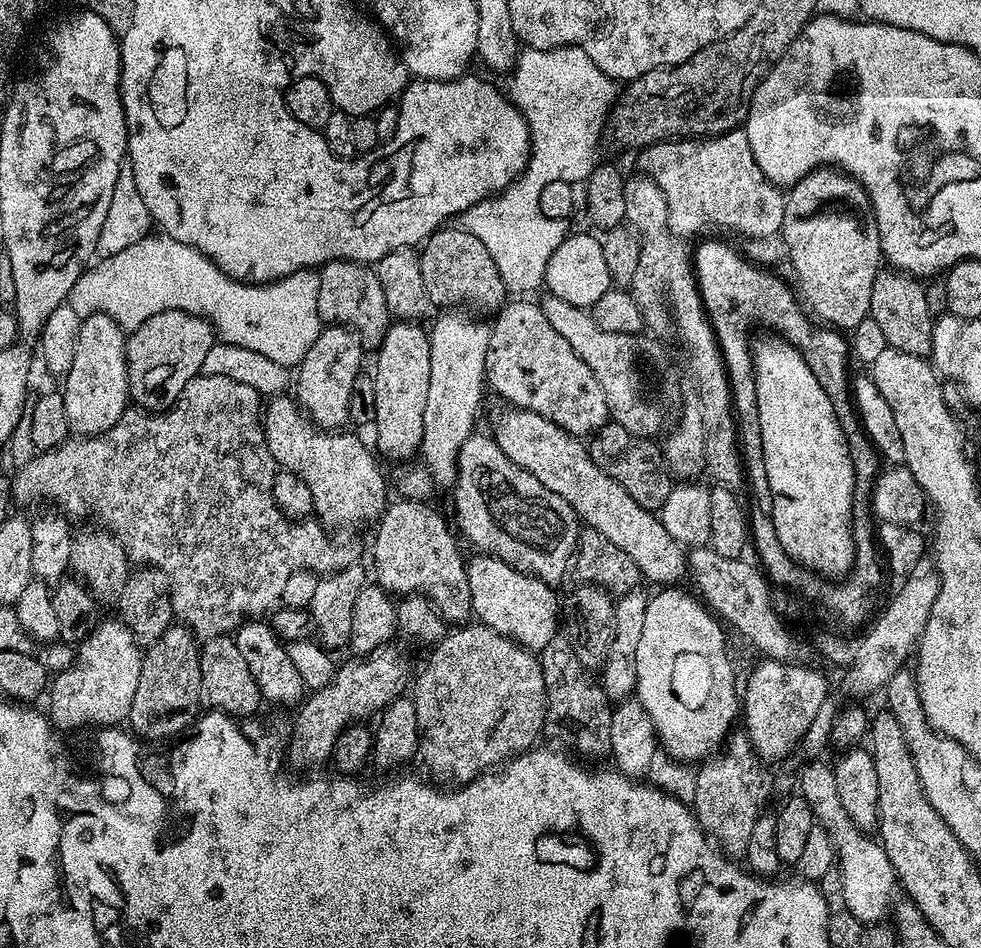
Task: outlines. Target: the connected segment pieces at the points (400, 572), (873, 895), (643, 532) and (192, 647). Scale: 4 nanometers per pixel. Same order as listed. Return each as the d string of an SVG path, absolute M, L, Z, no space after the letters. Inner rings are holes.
M393 499L385 507L384 515L375 528L376 537L372 540L372 560L376 563L375 583L385 592L400 598L425 596L449 625L460 626L473 619L465 557L460 557L460 550L456 546L457 537L450 524L448 529L447 522L428 502Z
M820 758L813 759L812 764L808 764L800 772L800 780L798 776L798 792L803 796L804 801L810 806L810 810L816 816L816 823L830 834L830 842L834 842L834 850L836 851L836 864L842 874L842 898L846 898L846 906L850 910L850 914L854 914L854 918L858 918L864 924L874 924L883 921L884 915L892 908L892 899L898 893L898 881L896 879L896 871L890 862L890 858L886 854L886 850L875 839L872 840L871 835L865 834L860 827L854 822L850 822L850 814L846 814L846 806L842 806L842 802L838 799L838 786L834 782L834 774L829 765L824 765L825 761Z
M507 409L492 430L496 445L518 467L526 470L558 498L566 498L576 515L602 538L610 538L638 566L641 577L655 586L676 586L686 576L686 552L670 536L659 515L634 502L626 490L598 466L588 454L583 441L570 435L549 419L524 409Z
M173 622L166 634L147 645L143 658L142 674L138 674L138 690L134 690L127 723L144 742L179 737L197 719L202 708L202 666L197 637L183 624Z

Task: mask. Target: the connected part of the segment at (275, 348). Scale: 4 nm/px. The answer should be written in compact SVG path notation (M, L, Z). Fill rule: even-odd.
M149 234L113 257L97 259L85 268L78 282L74 282L74 290L70 290L66 303L82 318L97 314L110 317L118 322L125 333L134 331L142 326L142 322L146 322L146 318L154 318L154 314L162 314L165 310L182 310L203 316L211 322L219 343L246 346L246 350L254 350L278 362L283 368L291 369L303 362L306 350L314 346L322 331L318 314L319 285L319 271L311 268L303 268L286 278L270 280L266 284L249 284L228 276L213 260L206 258L206 254L194 246L186 246L186 242L178 242L178 238L163 234Z

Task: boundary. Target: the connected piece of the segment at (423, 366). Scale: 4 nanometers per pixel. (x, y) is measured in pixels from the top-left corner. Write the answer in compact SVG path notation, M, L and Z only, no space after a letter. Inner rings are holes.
M406 320L389 323L380 347L374 352L374 431L379 455L388 460L408 462L420 451L422 413L426 411L426 393L430 391L429 333L420 327L419 323Z

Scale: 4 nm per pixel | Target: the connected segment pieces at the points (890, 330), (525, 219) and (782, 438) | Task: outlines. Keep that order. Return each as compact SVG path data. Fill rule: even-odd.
M882 270L874 278L874 290L870 294L870 318L878 322L882 335L890 348L925 358L932 355L932 325L934 318L930 306L926 306L925 285L907 272Z
M525 47L516 58L516 66L511 73L512 92L510 99L524 115L528 123L528 133L532 135L532 151L528 154L528 167L495 196L470 206L458 217L459 227L472 232L486 250L490 250L490 258L494 258L494 266L498 266L498 274L502 274L505 293L532 294L544 288L546 266L550 262L550 254L558 250L566 235L565 221L548 220L542 214L542 206L538 206L538 198L542 198L542 190L550 186L550 182L587 181L593 168L598 163L596 143L600 135L605 135L609 115L618 99L617 81L610 79L598 66L594 66L594 58L580 48L541 48Z
M764 336L760 341L751 345L752 349L752 371L756 374L756 404L758 412L758 425L761 426L762 438L762 458L765 459L766 477L770 484L770 490L767 495L772 499L770 503L770 511L774 524L774 531L778 534L781 542L782 550L786 550L786 554L790 554L790 558L794 558L794 562L802 568L815 572L821 578L843 578L852 570L854 562L854 538L852 537L852 522L854 513L852 510L852 499L854 498L854 482L856 475L854 474L854 466L850 458L850 450L848 449L848 438L842 434L842 426L834 418L834 406L830 406L830 398L826 398L826 390L822 390L822 382L818 382L818 378L814 378L814 370L810 370L810 366L802 358L802 354L788 343L787 339L776 336Z

